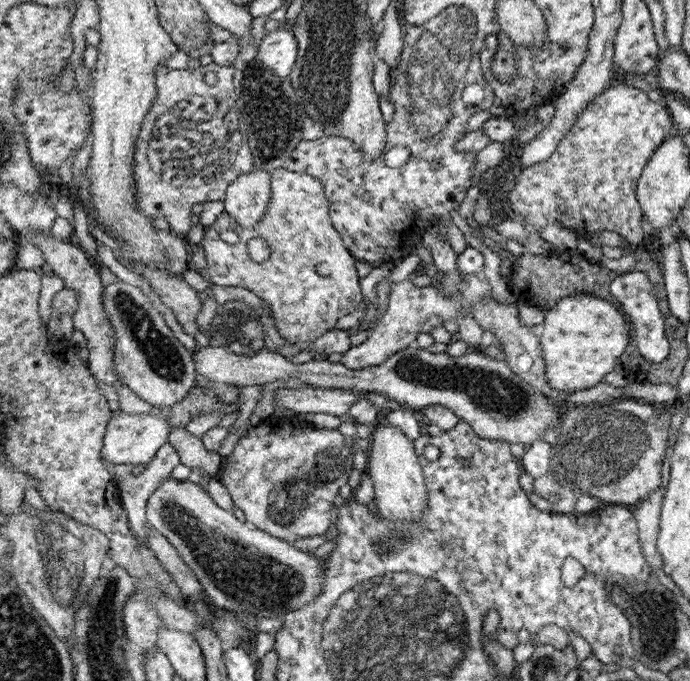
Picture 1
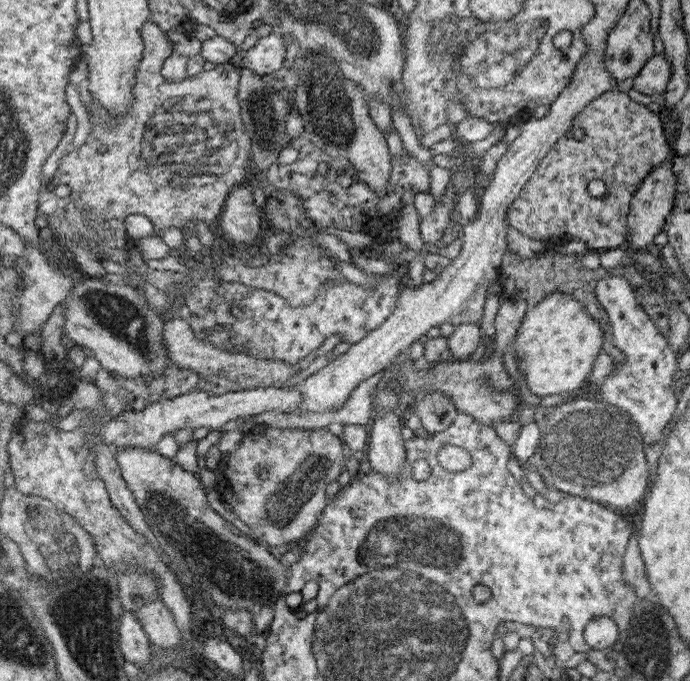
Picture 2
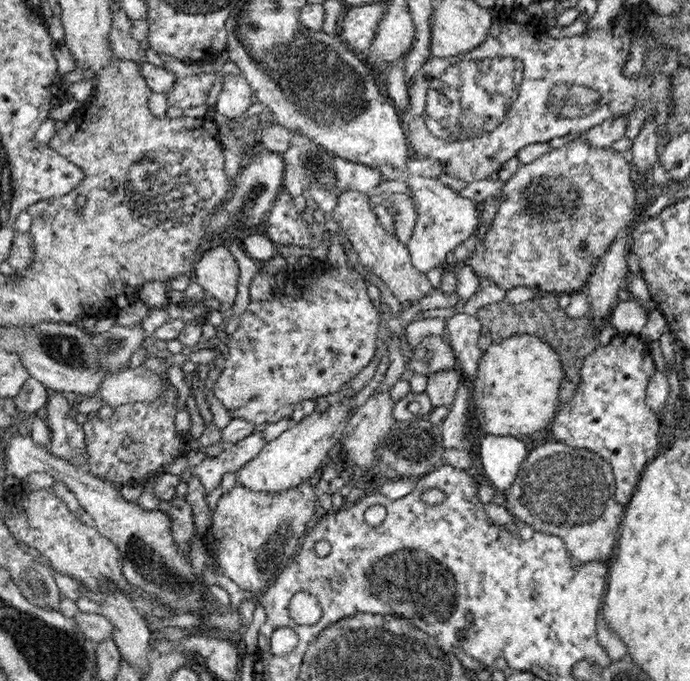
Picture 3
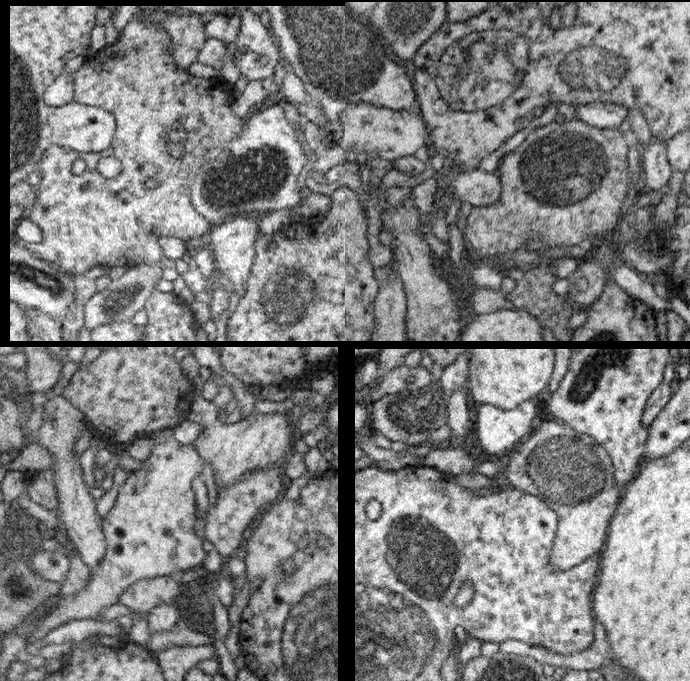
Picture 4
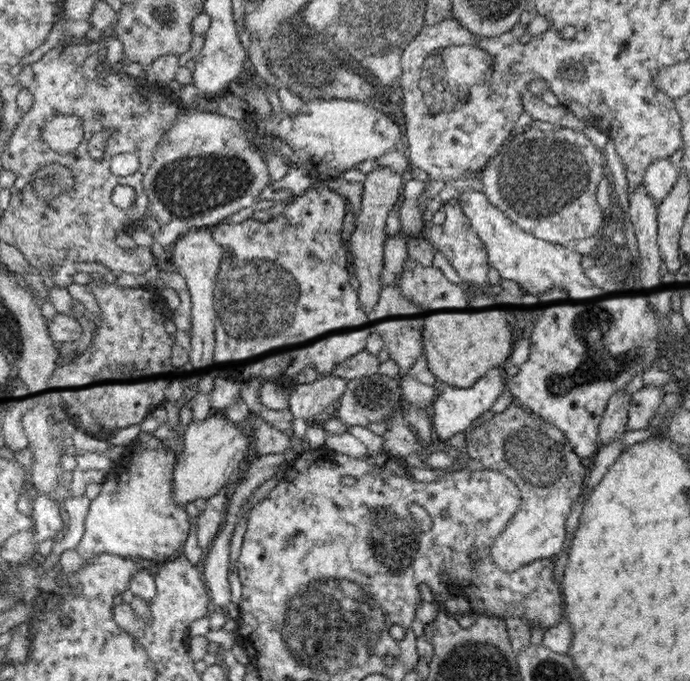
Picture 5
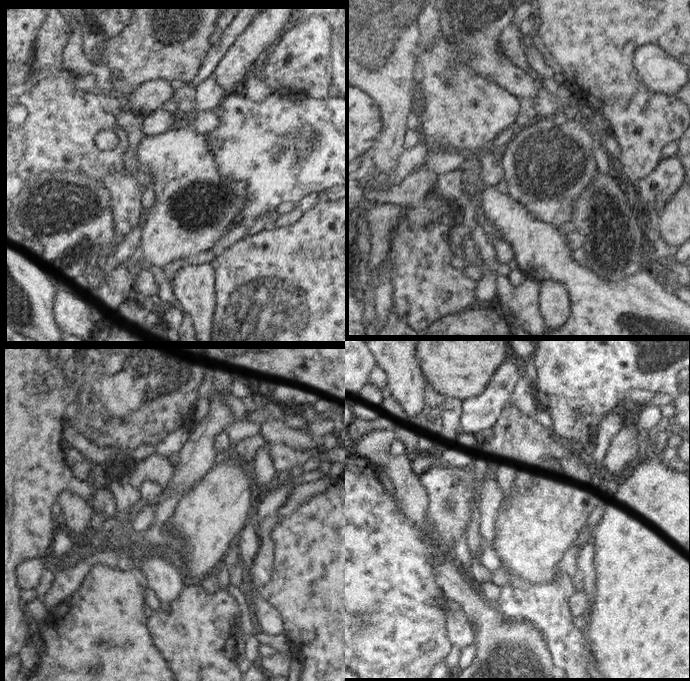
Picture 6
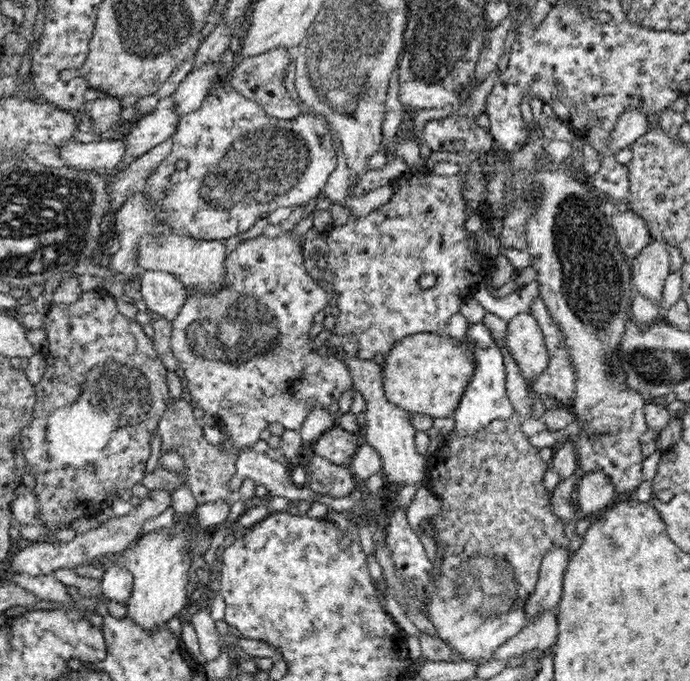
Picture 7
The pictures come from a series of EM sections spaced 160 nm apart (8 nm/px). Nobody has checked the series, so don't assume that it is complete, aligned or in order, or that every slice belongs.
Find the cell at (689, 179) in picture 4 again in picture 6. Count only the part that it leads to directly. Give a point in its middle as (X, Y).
(680, 216)

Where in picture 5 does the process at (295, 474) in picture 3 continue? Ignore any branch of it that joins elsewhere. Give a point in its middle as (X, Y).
(213, 448)

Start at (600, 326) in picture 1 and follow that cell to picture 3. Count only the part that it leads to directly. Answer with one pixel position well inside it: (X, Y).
(518, 382)

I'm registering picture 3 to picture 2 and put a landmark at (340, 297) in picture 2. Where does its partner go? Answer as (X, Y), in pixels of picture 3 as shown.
(325, 340)

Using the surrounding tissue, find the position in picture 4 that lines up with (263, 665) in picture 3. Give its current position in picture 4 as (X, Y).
(248, 623)

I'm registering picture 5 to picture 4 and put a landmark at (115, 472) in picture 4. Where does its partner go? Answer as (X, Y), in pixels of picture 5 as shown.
(107, 456)

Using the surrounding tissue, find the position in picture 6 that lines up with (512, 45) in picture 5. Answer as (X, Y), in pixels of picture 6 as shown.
(522, 32)

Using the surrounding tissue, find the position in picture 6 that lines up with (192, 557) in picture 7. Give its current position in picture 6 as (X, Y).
(223, 532)

